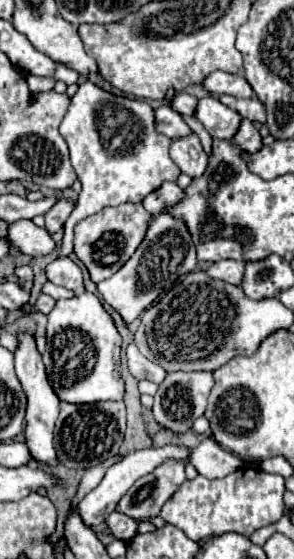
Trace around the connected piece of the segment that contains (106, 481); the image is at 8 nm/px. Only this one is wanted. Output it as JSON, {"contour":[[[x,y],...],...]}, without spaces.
{"contour":[[[162,446],[162,448],[146,448],[146,450],[138,450],[138,452],[132,452],[128,454],[124,460],[112,464],[106,472],[106,476],[102,478],[102,482],[90,490],[84,500],[78,504],[78,512],[82,514],[82,520],[88,524],[88,526],[96,526],[100,522],[106,520],[106,514],[114,512],[120,498],[126,494],[126,490],[140,478],[140,476],[146,476],[148,472],[152,472],[158,464],[162,464],[166,458],[182,458],[182,460],[188,460],[190,456],[190,450],[188,448],[180,448],[180,446]]]}

